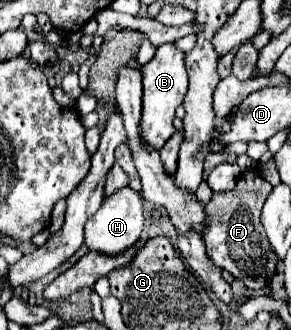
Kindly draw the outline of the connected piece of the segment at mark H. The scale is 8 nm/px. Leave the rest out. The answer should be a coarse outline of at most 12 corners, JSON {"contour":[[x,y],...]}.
{"contour":[[113,192],[85,222],[85,246],[121,254],[145,226],[141,194]]}

